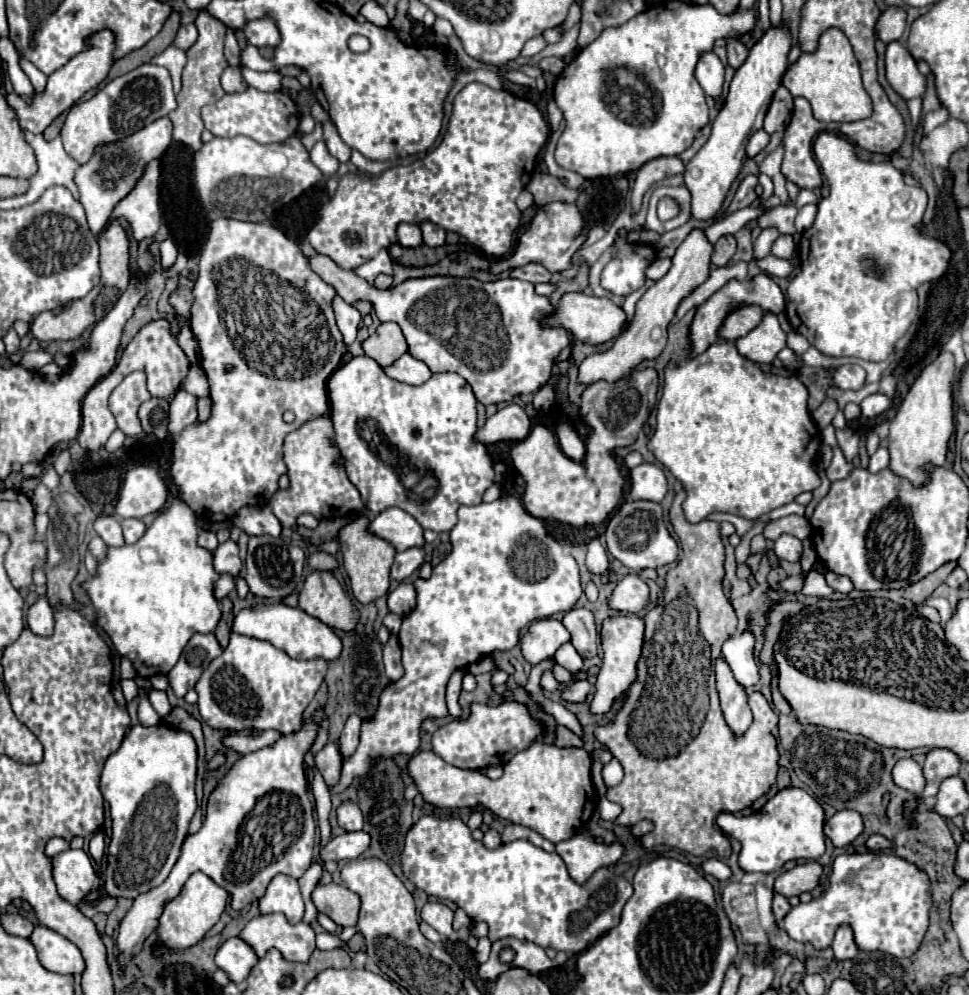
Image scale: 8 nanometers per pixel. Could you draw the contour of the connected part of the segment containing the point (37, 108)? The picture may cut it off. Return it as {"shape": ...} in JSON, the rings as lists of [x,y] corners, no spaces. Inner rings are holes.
{"shape":[[[100,29],[92,35],[88,35],[84,39],[86,47],[84,51],[80,51],[78,55],[74,55],[64,67],[60,67],[58,71],[54,71],[50,77],[48,77],[48,85],[44,89],[44,93],[38,97],[34,97],[34,103],[28,105],[24,103],[16,93],[10,93],[6,95],[6,101],[10,107],[14,107],[16,111],[16,117],[18,117],[18,123],[22,129],[26,131],[32,131],[32,133],[42,133],[50,121],[54,117],[58,117],[62,111],[70,109],[86,91],[94,89],[100,85],[100,81],[106,79],[112,63],[114,63],[114,53],[116,53],[116,35],[110,31],[110,29]]]}

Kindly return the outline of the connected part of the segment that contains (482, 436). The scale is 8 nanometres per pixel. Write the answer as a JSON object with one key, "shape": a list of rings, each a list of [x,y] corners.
{"shape":[[[506,405],[486,419],[474,439],[482,445],[492,445],[498,441],[522,441],[530,433],[530,419],[526,411],[518,405]]]}

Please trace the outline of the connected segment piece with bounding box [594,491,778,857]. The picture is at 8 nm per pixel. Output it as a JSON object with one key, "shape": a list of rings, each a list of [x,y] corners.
{"shape":[[[680,491],[670,509],[670,523],[674,525],[682,545],[682,561],[666,575],[664,605],[654,607],[644,617],[646,633],[636,683],[642,691],[628,693],[616,721],[598,727],[594,735],[624,767],[624,779],[616,787],[610,787],[606,795],[608,801],[622,805],[622,815],[616,819],[618,825],[630,827],[640,819],[654,821],[654,831],[642,837],[642,845],[648,849],[654,845],[670,845],[698,857],[708,851],[716,851],[720,857],[730,857],[730,841],[716,825],[716,817],[724,811],[738,813],[750,807],[774,785],[778,773],[778,749],[772,729],[778,723],[778,715],[772,711],[762,693],[752,693],[748,704],[754,713],[754,721],[746,735],[734,737],[730,727],[724,723],[714,687],[714,661],[720,657],[722,643],[736,631],[736,613],[722,591],[724,545],[716,521],[686,521],[682,511],[684,497],[686,493]]]}

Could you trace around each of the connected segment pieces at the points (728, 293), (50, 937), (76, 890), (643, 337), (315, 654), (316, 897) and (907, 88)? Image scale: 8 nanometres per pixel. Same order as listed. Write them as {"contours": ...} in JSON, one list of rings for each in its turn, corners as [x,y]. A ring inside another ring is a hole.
{"contours":[[[[760,273],[750,281],[730,281],[730,283],[726,283],[718,293],[714,293],[704,305],[700,305],[696,309],[696,315],[692,319],[690,333],[688,333],[688,341],[690,341],[688,355],[690,357],[704,353],[708,349],[708,345],[712,345],[718,339],[716,333],[718,333],[724,317],[738,305],[760,305],[762,309],[766,309],[770,313],[782,313],[784,311],[784,293],[766,273]]],[[[38,925],[30,935],[32,945],[38,951],[40,963],[54,971],[54,973],[70,973],[70,975],[82,975],[84,973],[84,959],[78,951],[78,947],[62,937],[60,933],[52,929],[44,929]]],[[[68,849],[54,857],[54,881],[62,899],[78,905],[92,893],[98,883],[98,875],[90,857],[82,849]]],[[[702,227],[692,229],[688,233],[688,237],[682,241],[682,245],[676,249],[670,271],[662,279],[658,279],[650,289],[646,289],[646,293],[636,303],[636,313],[634,313],[634,319],[628,323],[628,329],[624,329],[612,341],[610,349],[592,353],[580,363],[578,383],[586,385],[586,387],[596,381],[616,383],[620,379],[630,377],[634,367],[640,365],[642,361],[656,359],[668,341],[668,325],[670,325],[672,317],[676,315],[676,305],[680,305],[680,301],[684,297],[688,297],[688,293],[692,293],[692,289],[696,289],[696,285],[702,285],[708,279],[712,253],[714,253],[714,245],[708,241],[704,229]]],[[[282,603],[278,605],[258,605],[252,609],[242,609],[232,625],[232,631],[256,637],[262,641],[272,643],[276,649],[284,651],[292,659],[324,659],[324,661],[336,661],[342,653],[342,641],[336,635],[336,631],[328,625],[324,625],[320,619],[310,617],[302,609],[286,607]]],[[[318,885],[312,893],[312,901],[320,913],[328,915],[340,927],[354,927],[358,921],[360,897],[344,885]]],[[[890,41],[886,45],[886,79],[890,87],[906,101],[922,97],[926,91],[926,79],[918,71],[914,57],[902,41]]]]}

